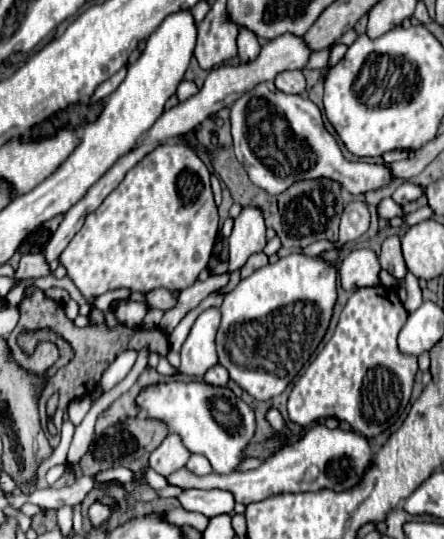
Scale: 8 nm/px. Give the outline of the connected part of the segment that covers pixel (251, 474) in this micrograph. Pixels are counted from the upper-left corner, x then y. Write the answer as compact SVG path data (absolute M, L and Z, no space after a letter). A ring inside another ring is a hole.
M324 425L312 427L302 439L298 439L294 445L282 447L278 453L264 459L264 463L250 471L234 471L228 475L208 473L208 475L194 475L186 467L174 471L166 477L168 485L180 487L180 489L224 489L234 495L236 503L250 505L256 501L264 501L272 495L280 493L304 493L304 491L318 491L318 489L334 489L344 491L354 487L358 479L362 479L362 471L370 465L372 451L366 441L366 437L354 433L354 431L342 431L342 429L328 429Z

